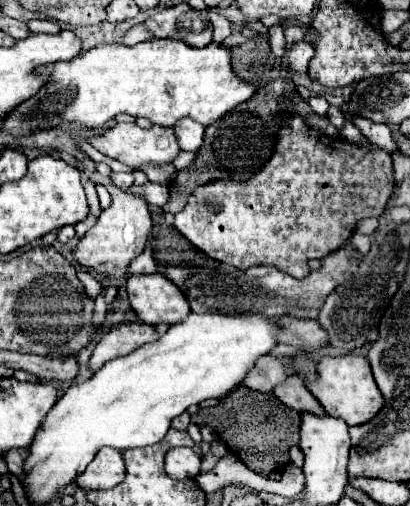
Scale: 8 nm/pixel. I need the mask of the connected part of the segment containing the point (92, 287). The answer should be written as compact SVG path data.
M80 268L80 270L78 270L78 278L80 278L80 282L84 284L86 294L88 294L90 298L96 298L96 296L100 294L100 284L98 284L98 280L96 280L88 270Z

